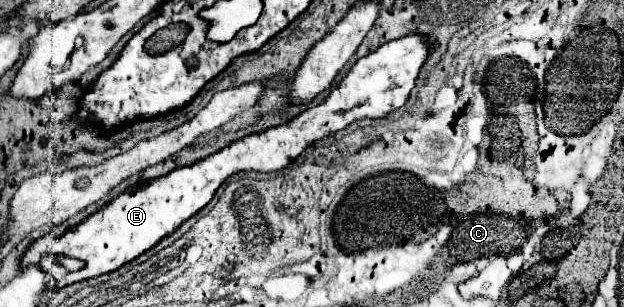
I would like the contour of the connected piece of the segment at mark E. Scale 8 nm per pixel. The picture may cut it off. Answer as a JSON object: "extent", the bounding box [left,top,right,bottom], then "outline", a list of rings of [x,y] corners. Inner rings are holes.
{"extent":[22,33,432,289],"outline":[[[424,33],[406,35],[406,37],[400,37],[396,41],[382,45],[374,53],[358,59],[356,65],[348,71],[348,75],[340,81],[340,85],[318,107],[310,107],[302,111],[298,117],[294,117],[292,121],[282,123],[278,127],[270,127],[260,133],[250,133],[244,139],[230,143],[222,151],[216,151],[196,161],[194,165],[178,167],[170,171],[168,175],[162,175],[148,183],[128,187],[120,197],[116,197],[106,207],[102,207],[100,211],[84,219],[78,227],[70,229],[60,239],[42,237],[36,243],[32,243],[32,247],[22,257],[22,265],[42,263],[42,267],[50,273],[58,289],[64,285],[82,281],[82,279],[98,277],[114,269],[120,269],[124,263],[136,259],[138,255],[154,247],[162,237],[174,233],[186,219],[190,219],[194,213],[206,207],[210,199],[214,197],[216,189],[234,173],[280,171],[288,167],[314,141],[324,139],[326,135],[338,133],[354,121],[382,119],[390,115],[392,111],[400,109],[408,101],[410,91],[416,85],[418,71],[426,63],[430,49],[432,49],[432,43],[428,35]],[[60,253],[86,261],[84,269],[76,273],[68,273],[66,269],[62,269],[56,263],[56,259],[50,257],[50,255],[60,255]]]}

